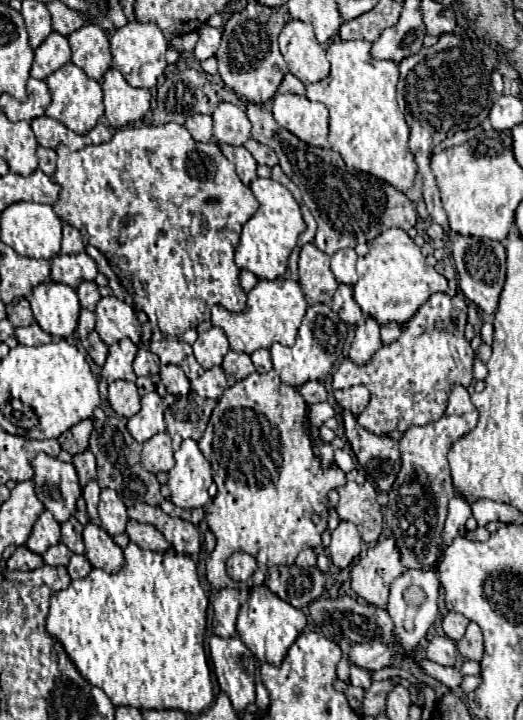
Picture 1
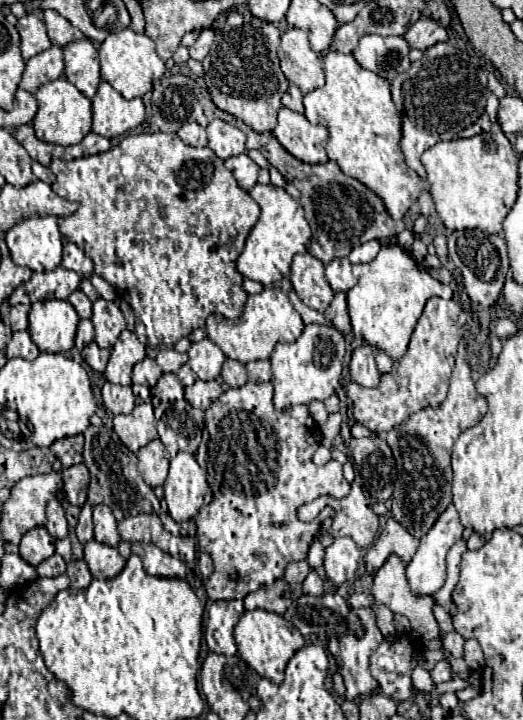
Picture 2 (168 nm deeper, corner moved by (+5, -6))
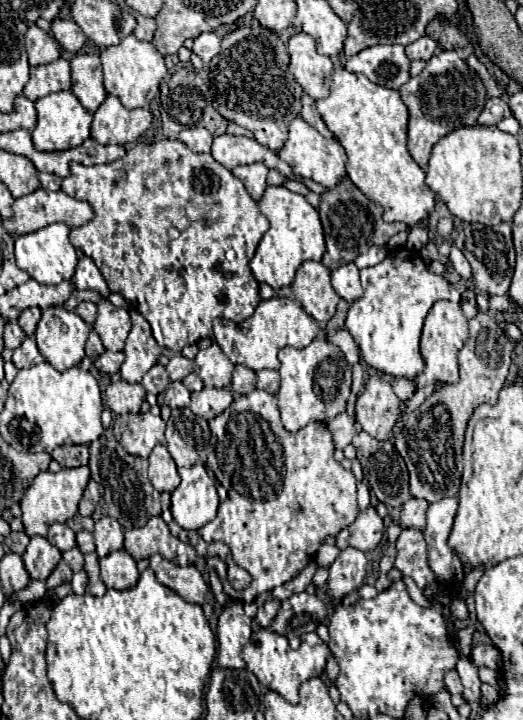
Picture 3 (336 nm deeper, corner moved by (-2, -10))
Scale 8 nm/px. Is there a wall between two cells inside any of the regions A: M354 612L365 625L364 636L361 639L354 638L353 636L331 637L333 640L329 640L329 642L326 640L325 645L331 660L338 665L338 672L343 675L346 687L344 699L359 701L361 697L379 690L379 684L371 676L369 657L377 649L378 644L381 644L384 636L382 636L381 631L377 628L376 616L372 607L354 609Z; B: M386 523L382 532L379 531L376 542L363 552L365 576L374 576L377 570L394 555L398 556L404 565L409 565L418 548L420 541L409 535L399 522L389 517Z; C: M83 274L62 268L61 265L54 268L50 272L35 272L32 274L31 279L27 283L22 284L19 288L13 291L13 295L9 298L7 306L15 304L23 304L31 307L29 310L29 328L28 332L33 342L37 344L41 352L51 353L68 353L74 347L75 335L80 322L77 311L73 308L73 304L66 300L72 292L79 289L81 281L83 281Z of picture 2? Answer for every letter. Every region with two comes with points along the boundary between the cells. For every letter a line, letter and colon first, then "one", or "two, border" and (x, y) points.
A: one
B: one
C: two, border (65, 300), (61, 298), (42, 299), (34, 301), (30, 305)

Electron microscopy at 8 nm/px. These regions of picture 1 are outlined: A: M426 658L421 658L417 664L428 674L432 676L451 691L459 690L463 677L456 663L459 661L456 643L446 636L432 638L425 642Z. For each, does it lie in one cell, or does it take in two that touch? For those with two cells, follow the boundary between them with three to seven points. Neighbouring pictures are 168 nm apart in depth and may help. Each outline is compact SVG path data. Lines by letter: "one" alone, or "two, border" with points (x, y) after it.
A: two, border (426, 658), (436, 661), (441, 665), (455, 666)

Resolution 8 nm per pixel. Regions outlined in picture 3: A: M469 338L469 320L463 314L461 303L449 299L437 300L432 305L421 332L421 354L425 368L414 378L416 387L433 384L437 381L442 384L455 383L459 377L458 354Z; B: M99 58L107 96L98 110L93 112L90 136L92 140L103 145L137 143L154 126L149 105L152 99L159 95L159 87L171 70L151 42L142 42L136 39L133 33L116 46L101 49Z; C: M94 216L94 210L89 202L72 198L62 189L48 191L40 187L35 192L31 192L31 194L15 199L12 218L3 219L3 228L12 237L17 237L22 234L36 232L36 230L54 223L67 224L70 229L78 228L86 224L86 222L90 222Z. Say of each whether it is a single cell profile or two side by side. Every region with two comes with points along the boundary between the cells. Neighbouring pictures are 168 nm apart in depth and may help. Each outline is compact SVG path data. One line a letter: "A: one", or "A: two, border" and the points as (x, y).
A: one
B: two, border (107, 95), (114, 95), (129, 108), (148, 108)
C: one

